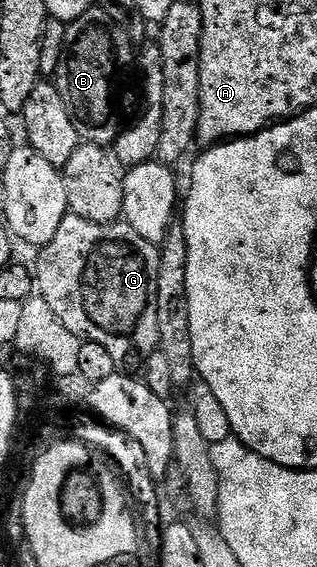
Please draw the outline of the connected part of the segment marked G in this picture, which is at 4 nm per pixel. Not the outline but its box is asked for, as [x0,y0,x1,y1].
[36,213,160,372]

